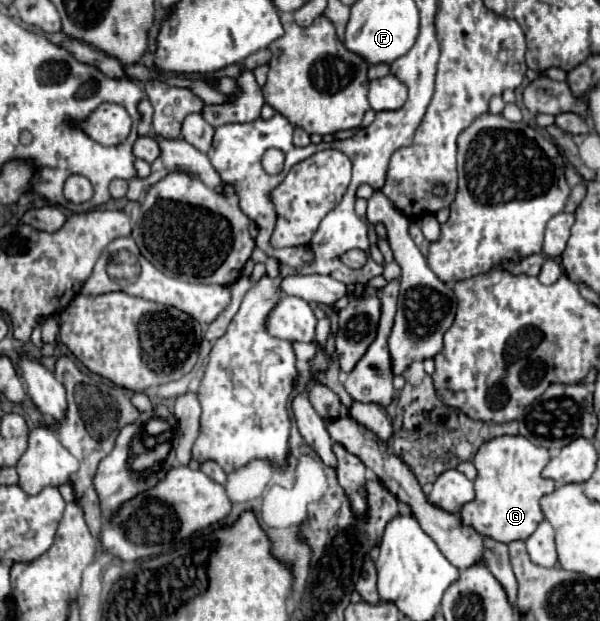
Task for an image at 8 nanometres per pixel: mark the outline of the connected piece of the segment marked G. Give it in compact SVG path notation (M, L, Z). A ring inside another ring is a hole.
M502 435L486 441L474 459L478 469L478 477L474 481L476 497L460 511L462 523L476 529L482 537L490 537L506 545L512 541L526 541L544 521L540 499L556 489L554 481L542 479L540 475L548 459L548 449L540 449L520 435Z

